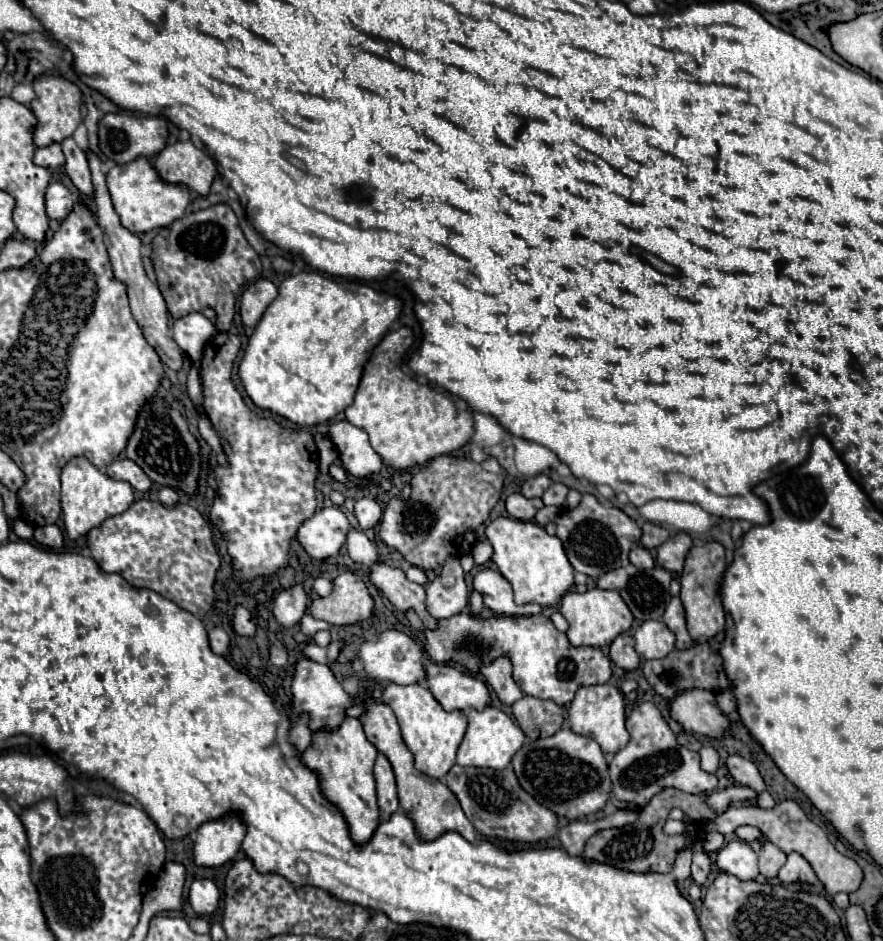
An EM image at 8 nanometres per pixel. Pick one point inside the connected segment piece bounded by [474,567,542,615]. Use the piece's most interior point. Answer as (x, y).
(497, 593)

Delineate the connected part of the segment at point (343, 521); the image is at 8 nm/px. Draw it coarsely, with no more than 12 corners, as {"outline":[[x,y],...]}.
{"outline":[[332,505],[318,509],[296,540],[311,558],[340,553],[350,523]]}

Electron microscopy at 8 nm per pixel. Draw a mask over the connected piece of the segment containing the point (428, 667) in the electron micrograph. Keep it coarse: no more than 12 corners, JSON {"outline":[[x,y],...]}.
{"outline":[[426,659],[424,687],[444,711],[490,703],[472,675]]}

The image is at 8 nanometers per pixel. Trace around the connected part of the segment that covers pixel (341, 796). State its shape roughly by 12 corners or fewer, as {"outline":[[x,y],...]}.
{"outline":[[362,723],[314,733],[302,763],[356,845],[380,825]]}

